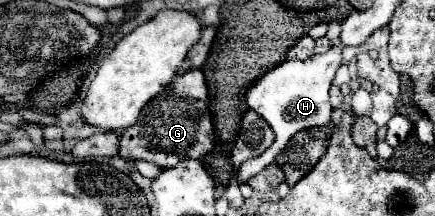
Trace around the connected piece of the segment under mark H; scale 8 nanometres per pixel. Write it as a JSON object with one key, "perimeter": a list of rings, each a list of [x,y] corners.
{"perimeter":[[[333,46],[329,52],[319,54],[305,62],[285,60],[283,64],[279,64],[277,68],[261,76],[261,80],[257,80],[253,88],[249,88],[249,92],[245,94],[245,104],[267,120],[267,124],[273,128],[277,138],[273,146],[265,150],[259,158],[249,159],[241,165],[238,170],[238,179],[241,183],[246,183],[249,178],[257,175],[257,172],[261,172],[267,164],[271,164],[295,132],[309,130],[309,128],[323,128],[331,124],[333,108],[329,104],[329,88],[341,64],[343,64],[343,48]]]}

